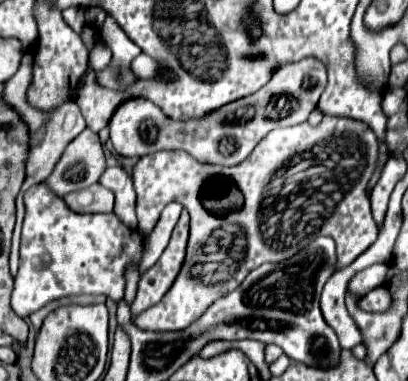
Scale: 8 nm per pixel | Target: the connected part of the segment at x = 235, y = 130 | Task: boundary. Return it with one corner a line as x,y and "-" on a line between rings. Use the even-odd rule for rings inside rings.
308,59
308,61
294,63
286,67
284,71
286,71
284,83
278,85
278,73
274,73
272,79
254,95
242,97
240,101
232,101
224,105
222,109
210,111
206,117
198,117
198,119
176,121
166,117
162,109
156,107
152,101
128,99
116,109
110,121
110,139
114,143
114,149
116,153
126,157
150,155
156,151
186,151
196,161
208,163
208,165
230,167
230,165
242,163
258,145
258,141
264,139
272,129
306,123
310,113
318,105
320,93
324,91
324,85
326,85
324,65
320,65
320,61
-
304,77
306,77
306,85
302,87
-
280,99
296,101
294,109
282,119
280,119

